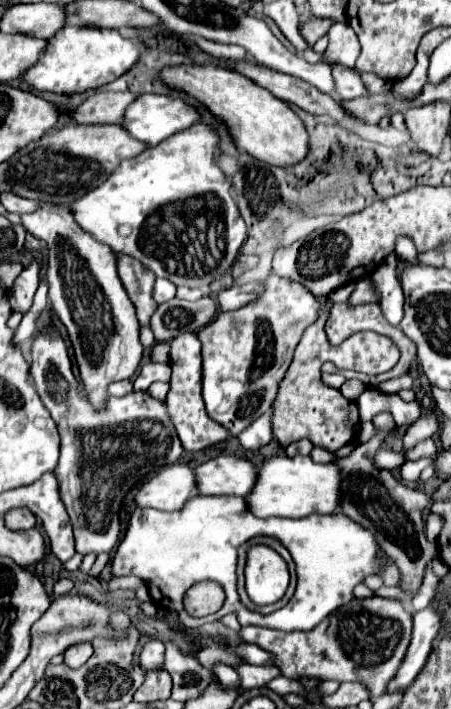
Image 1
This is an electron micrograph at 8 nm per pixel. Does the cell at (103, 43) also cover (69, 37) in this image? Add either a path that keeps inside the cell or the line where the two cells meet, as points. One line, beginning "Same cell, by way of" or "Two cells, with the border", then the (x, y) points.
Same cell, by way of (86, 39)

